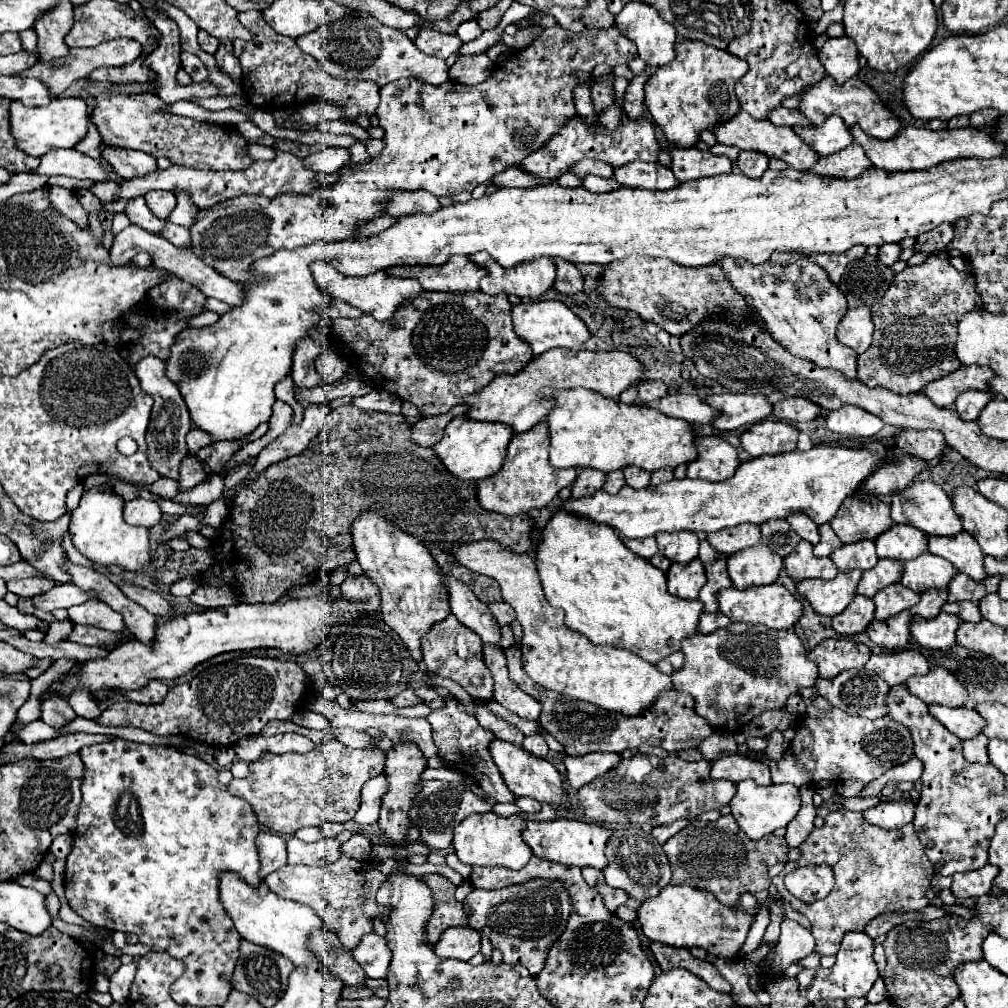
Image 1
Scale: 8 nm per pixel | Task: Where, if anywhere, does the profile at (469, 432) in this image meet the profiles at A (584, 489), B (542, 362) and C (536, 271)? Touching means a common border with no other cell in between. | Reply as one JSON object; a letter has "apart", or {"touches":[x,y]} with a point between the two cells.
{"A":"apart","B":{"touches":[491,422]},"C":"apart"}

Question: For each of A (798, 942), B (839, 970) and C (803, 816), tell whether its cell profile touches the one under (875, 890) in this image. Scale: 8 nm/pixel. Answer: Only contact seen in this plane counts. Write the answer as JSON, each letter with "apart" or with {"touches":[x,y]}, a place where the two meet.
{"A":{"touches":[814,939]},"B":{"touches":[844,936]},"C":{"touches":[806,838]}}

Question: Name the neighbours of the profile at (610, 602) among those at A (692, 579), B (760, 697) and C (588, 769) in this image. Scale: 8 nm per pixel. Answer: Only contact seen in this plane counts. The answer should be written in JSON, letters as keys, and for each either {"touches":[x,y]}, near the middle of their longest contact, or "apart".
{"A":{"touches":[675,595]},"B":{"touches":[685,639]},"C":"apart"}

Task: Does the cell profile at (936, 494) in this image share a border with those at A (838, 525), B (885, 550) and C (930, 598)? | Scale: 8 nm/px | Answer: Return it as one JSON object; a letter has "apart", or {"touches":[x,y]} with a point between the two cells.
{"A":{"touches":[890,514]},"B":{"touches":[912,526]},"C":"apart"}

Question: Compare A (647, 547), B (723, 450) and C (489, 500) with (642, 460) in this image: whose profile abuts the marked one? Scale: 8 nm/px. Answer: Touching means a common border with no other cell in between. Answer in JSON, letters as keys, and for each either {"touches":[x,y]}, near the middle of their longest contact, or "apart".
{"A":"apart","B":{"touches":[696,451]},"C":{"touches":[549,451]}}

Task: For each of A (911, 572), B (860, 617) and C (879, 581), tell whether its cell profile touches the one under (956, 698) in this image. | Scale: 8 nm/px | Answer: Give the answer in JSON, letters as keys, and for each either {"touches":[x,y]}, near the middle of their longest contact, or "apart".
{"A":"apart","B":"apart","C":"apart"}

